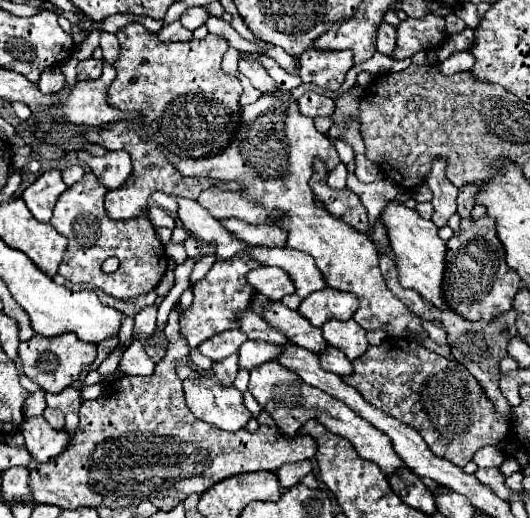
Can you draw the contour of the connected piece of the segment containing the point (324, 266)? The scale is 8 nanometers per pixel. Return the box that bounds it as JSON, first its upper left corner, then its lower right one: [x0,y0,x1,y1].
[163,88,427,338]

